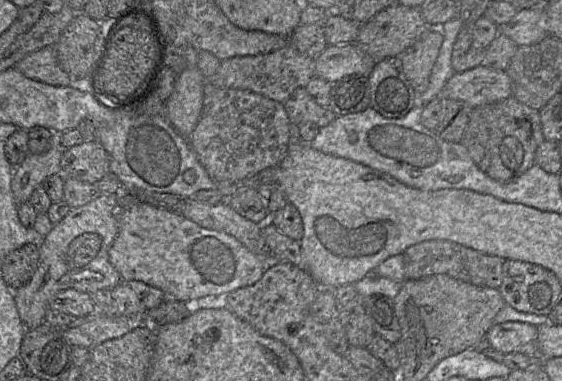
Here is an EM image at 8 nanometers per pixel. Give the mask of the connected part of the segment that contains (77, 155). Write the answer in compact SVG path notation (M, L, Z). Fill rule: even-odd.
M96 140L63 149L59 175L64 178L95 184L108 171L109 157Z

